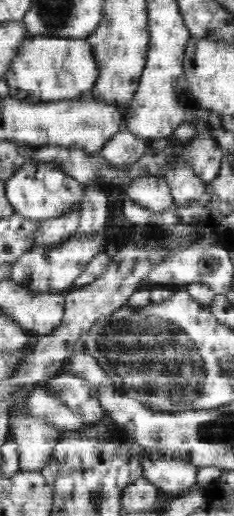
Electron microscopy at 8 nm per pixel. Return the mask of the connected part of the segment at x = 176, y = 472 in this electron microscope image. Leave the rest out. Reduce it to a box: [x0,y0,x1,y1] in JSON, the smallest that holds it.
[142,450,199,498]

